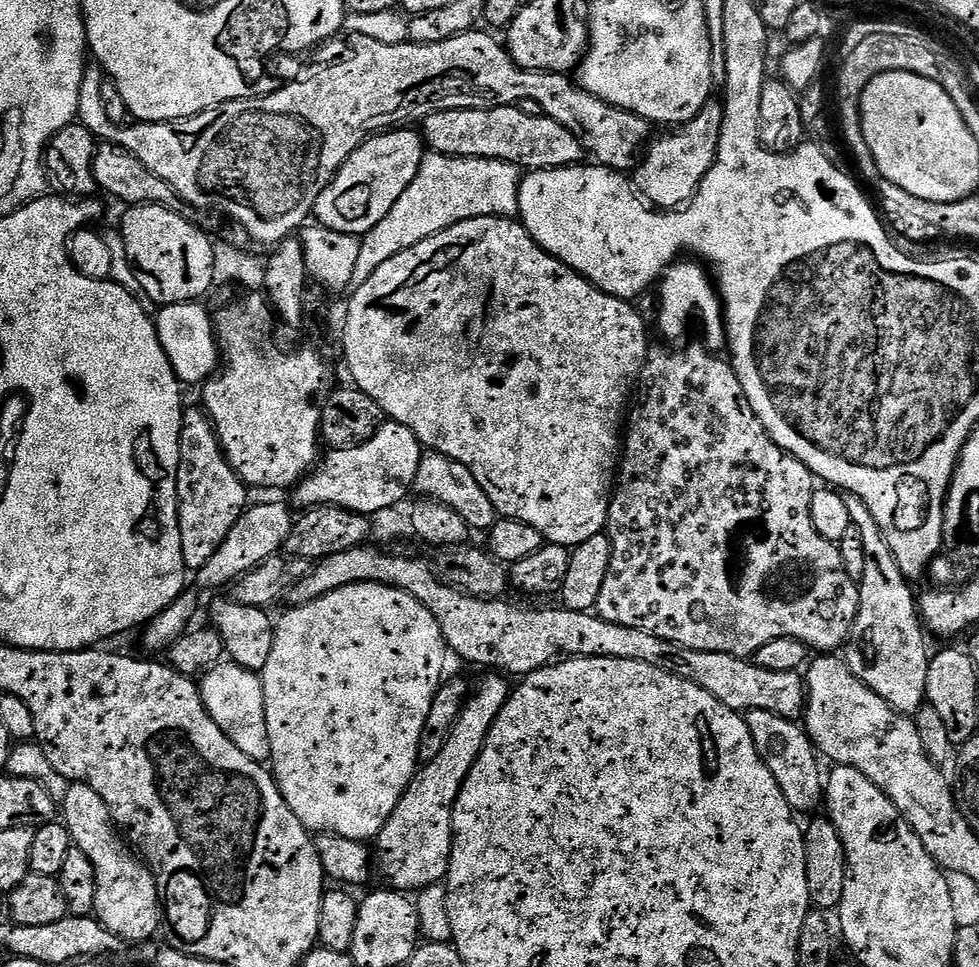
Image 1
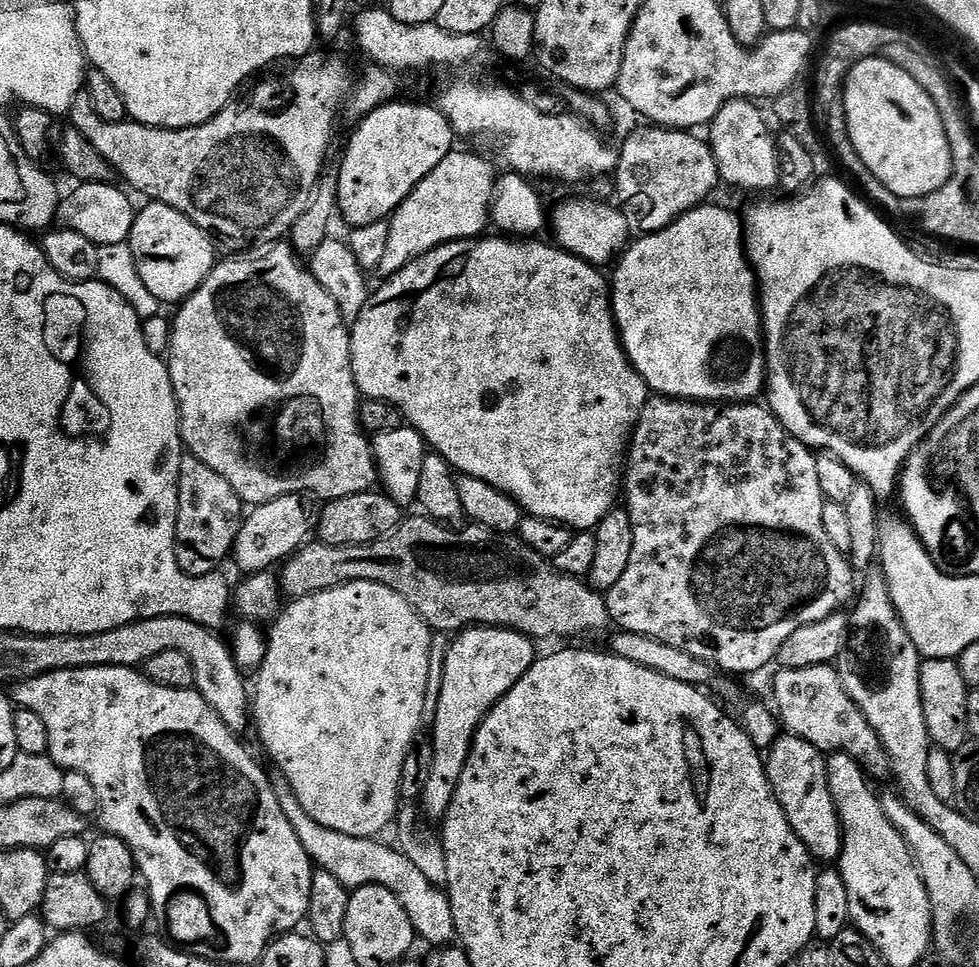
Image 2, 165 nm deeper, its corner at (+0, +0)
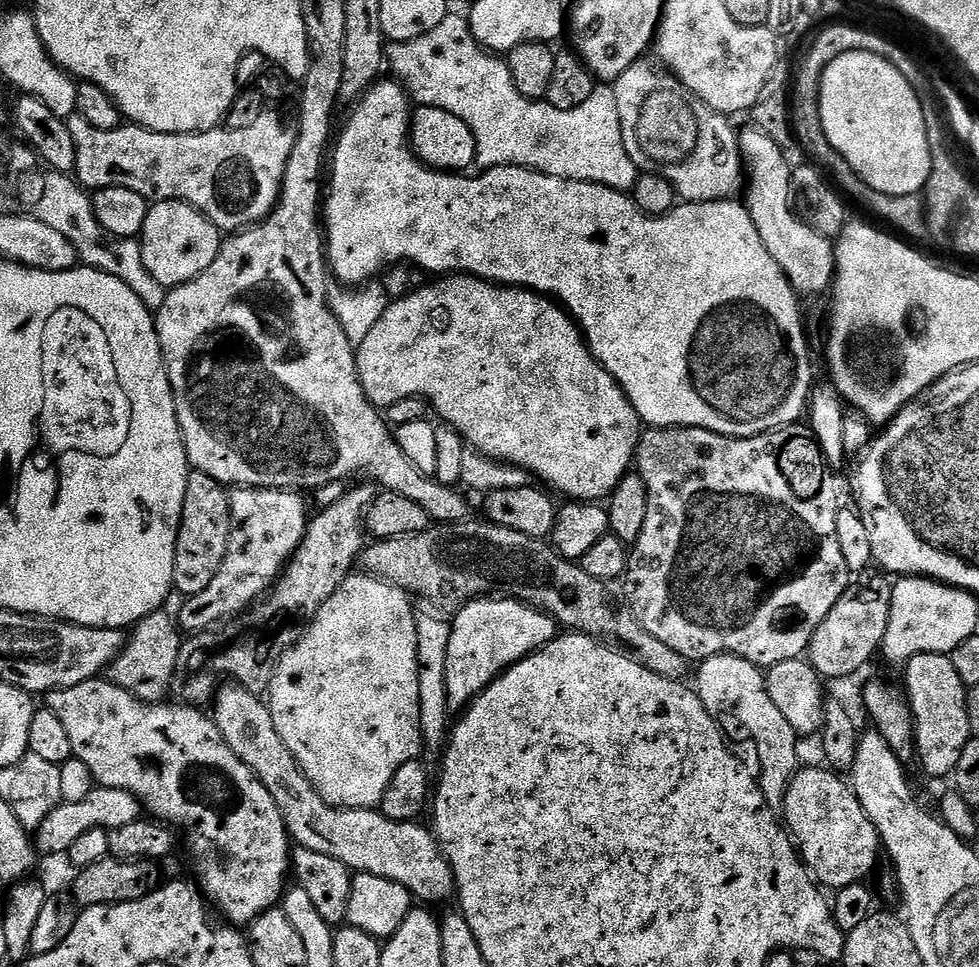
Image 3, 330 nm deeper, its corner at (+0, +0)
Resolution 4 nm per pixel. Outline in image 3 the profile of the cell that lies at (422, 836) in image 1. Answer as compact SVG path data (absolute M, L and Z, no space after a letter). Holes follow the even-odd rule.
M511 598L471 600L455 616L456 620L451 621L450 646L446 646L446 694L452 710L469 707L508 668L541 651L558 635L558 625L552 616Z

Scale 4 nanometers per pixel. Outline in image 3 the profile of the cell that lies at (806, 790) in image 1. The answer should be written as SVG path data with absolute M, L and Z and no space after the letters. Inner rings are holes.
M801 767L796 775L792 777L784 795L782 824L787 835L795 841L795 851L800 853L803 867L811 873L815 883L825 889L839 890L869 879L867 876L876 868L876 859L882 856L882 845L874 822L870 822L866 810L862 810L855 792L845 781L843 784L836 777L839 775L835 771L829 770L827 767L824 768Z

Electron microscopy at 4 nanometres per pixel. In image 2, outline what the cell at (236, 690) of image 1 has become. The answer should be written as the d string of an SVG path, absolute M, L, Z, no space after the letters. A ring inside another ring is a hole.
M278 770L268 772L268 781L278 798L278 806L282 806L282 814L294 826L294 834L298 834L298 842L302 842L302 850L311 858L316 868L326 870L326 874L334 874L338 882L349 890L355 890L367 884L377 884L390 890L402 902L406 914L410 914L410 922L414 926L417 937L424 940L433 949L451 945L457 939L456 909L450 906L450 898L444 888L435 888L430 878L425 878L418 866L410 862L410 858L401 852L399 847L383 844L380 838L354 838L350 834L338 834L338 830L326 830L302 810L302 802L294 794L290 782Z

